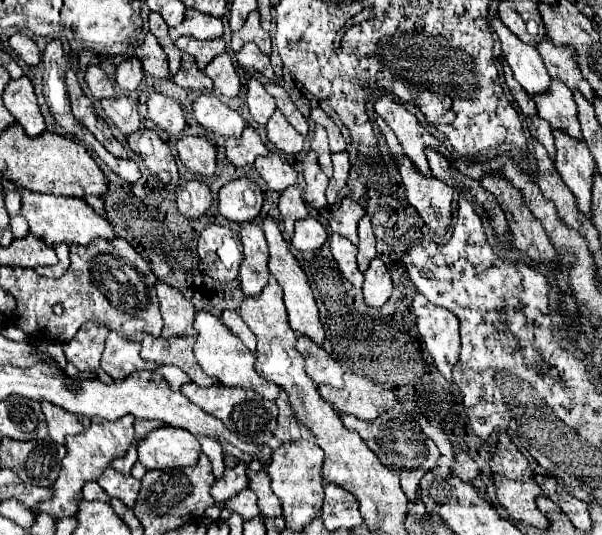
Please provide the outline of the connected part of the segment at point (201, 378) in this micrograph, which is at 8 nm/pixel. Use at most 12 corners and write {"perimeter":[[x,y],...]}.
{"perimeter":[[151,338],[141,356],[155,364],[179,366],[195,384],[211,386],[193,356],[195,338]]}

